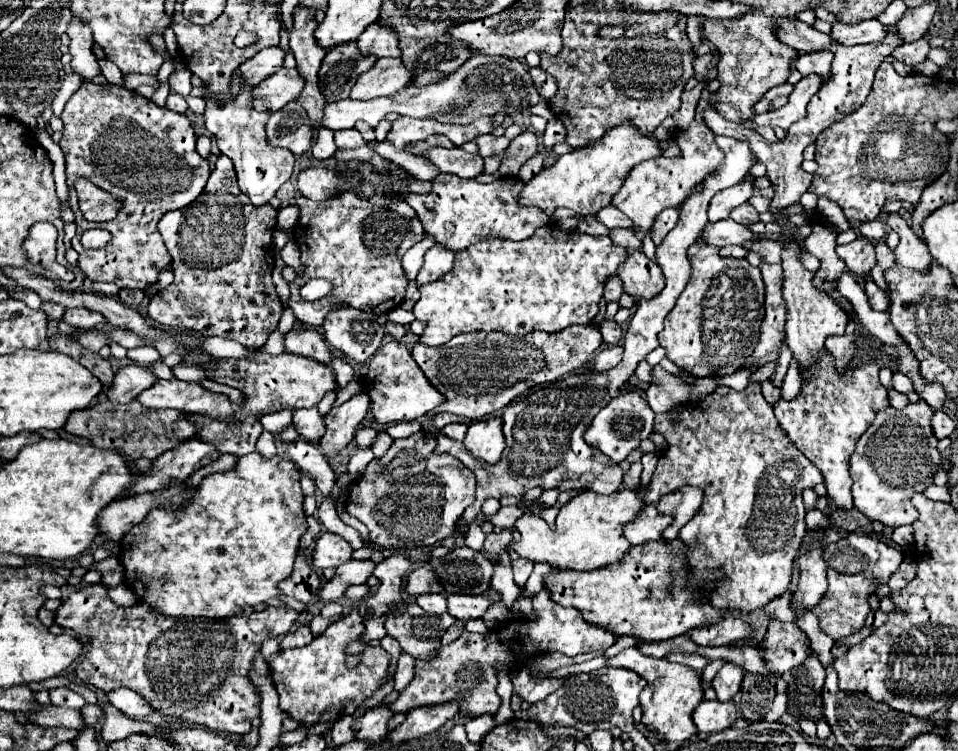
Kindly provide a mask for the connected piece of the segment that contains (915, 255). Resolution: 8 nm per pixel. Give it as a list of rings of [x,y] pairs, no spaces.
[[[886,213],[886,225],[900,235],[900,243],[894,251],[896,263],[900,263],[908,269],[926,271],[932,261],[932,255],[928,253],[928,247],[924,245],[924,241],[920,241],[920,237],[914,233],[914,229],[906,223],[906,219],[898,213]]]

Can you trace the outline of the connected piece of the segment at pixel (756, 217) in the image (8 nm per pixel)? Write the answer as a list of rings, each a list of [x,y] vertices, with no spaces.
[[[744,203],[744,205],[736,207],[736,209],[730,213],[730,217],[732,217],[734,221],[738,221],[738,223],[744,223],[744,225],[750,225],[750,223],[760,221],[760,213],[758,213],[750,203]]]

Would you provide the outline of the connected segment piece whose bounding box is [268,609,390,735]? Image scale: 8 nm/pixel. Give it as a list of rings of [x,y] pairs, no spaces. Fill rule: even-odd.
[[[352,609],[348,611],[346,617],[328,625],[328,629],[322,635],[314,637],[312,643],[298,649],[280,649],[276,655],[270,657],[268,661],[270,677],[280,695],[280,709],[288,717],[298,721],[300,725],[326,723],[328,729],[324,731],[324,735],[328,735],[330,729],[334,727],[334,721],[342,717],[346,705],[354,705],[356,709],[360,709],[364,701],[372,697],[376,689],[380,689],[380,685],[386,679],[390,655],[378,645],[370,647],[368,643],[364,643],[362,641],[364,631],[366,631],[364,619],[360,617],[358,609]],[[352,641],[364,643],[366,649],[358,653],[360,663],[350,669],[346,667],[348,657],[346,647]]]

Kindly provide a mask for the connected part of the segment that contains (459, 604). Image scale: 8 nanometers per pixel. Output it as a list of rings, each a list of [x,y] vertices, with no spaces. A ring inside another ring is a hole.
[[[488,593],[482,595],[452,595],[448,597],[448,613],[460,621],[476,619],[486,613],[492,599]]]

